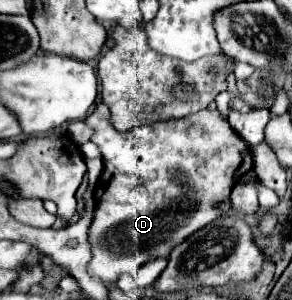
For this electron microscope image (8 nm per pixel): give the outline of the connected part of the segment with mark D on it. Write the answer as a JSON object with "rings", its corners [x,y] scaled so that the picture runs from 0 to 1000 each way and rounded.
{"rings":[[[346,340],[315,387],[295,393],[315,427],[315,473],[342,493],[356,533],[356,573],[329,613],[329,713],[308,760],[315,867],[301,900],[356,947],[390,947],[418,907],[466,907],[493,873],[521,860],[575,860],[582,833],[644,793],[664,767],[685,767],[733,727],[747,700],[726,687],[767,667],[836,573],[863,567],[856,487],[795,433],[795,420],[753,387],[747,367],[685,367],[671,380],[548,400],[473,420],[432,447],[397,440],[377,410],[370,357]]]}

